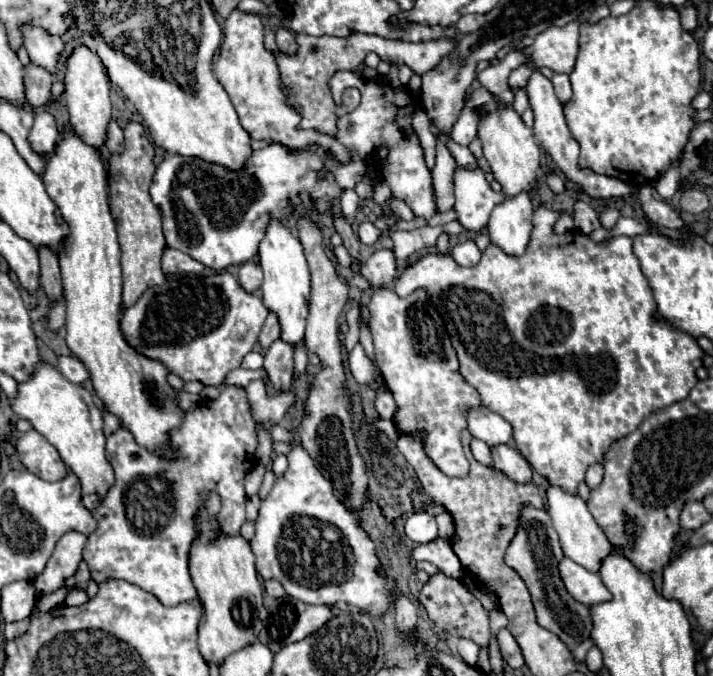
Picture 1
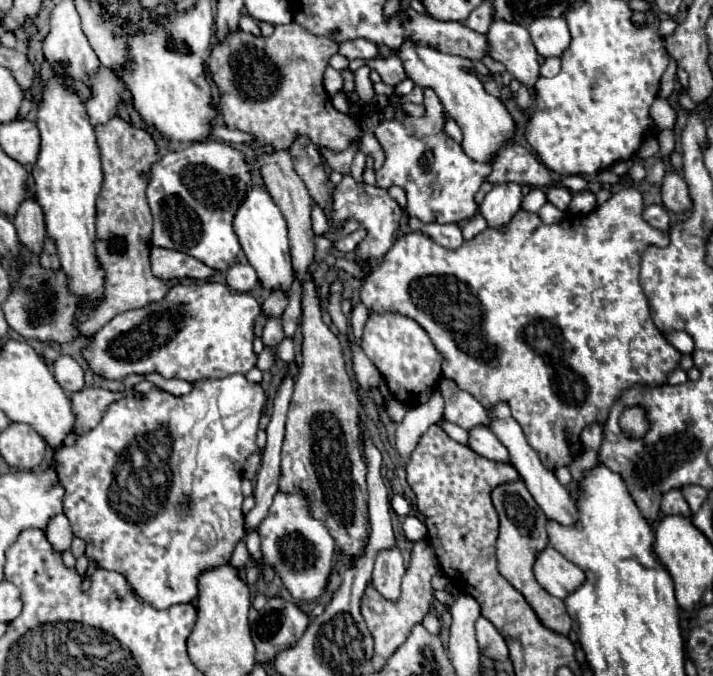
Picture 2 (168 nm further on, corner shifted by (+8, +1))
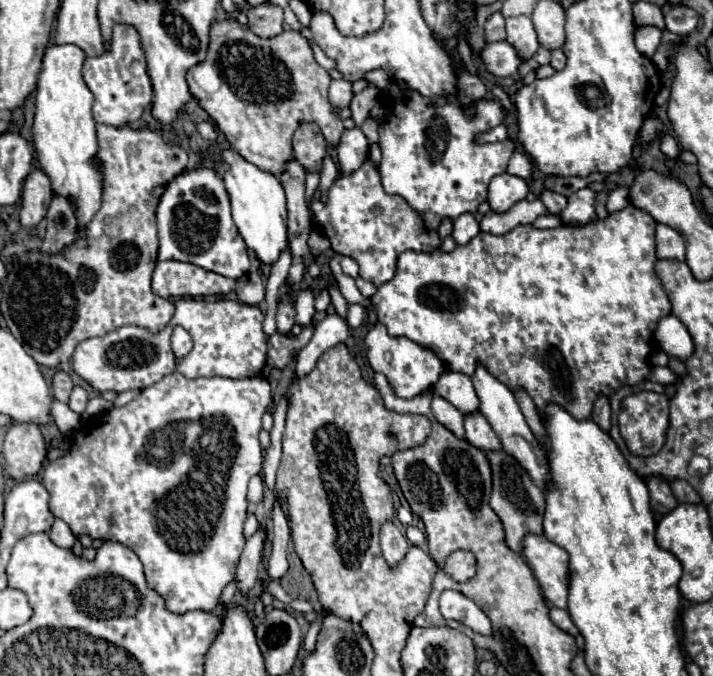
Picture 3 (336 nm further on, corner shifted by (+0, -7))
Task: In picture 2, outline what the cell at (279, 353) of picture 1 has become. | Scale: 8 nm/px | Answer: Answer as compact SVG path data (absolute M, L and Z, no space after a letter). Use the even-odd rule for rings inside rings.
M267 319L267 323L265 323L265 329L263 329L263 345L265 347L269 347L269 349L275 349L283 339L285 339L285 335L283 335L283 329L281 329L281 319Z

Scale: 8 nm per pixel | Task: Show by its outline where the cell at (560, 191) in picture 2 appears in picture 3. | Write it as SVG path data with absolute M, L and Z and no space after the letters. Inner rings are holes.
M543 189L541 201L545 203L545 207L547 207L553 215L557 215L559 211L563 211L563 207L567 205L567 197L563 197L563 195L559 195L559 193L551 191L551 189Z

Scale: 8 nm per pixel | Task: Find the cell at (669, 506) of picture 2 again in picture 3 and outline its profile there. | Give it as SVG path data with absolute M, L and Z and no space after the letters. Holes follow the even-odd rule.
M649 475L643 479L647 483L647 489L649 489L649 495L651 495L651 509L665 515L669 513L677 501L671 493L671 487L669 483L663 479L663 477L657 477L657 475Z

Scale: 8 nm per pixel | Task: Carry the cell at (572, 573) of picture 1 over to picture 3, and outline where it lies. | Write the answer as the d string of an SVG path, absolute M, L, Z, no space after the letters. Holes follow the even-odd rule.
M545 535L523 537L523 557L529 563L543 597L549 605L567 609L569 591L569 555L563 547L551 543Z

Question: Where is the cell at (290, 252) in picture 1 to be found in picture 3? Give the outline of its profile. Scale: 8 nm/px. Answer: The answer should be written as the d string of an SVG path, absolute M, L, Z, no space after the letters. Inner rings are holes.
M221 149L219 151L221 161L227 165L223 173L225 189L231 199L231 209L233 209L233 221L245 239L247 247L257 253L257 257L271 265L277 261L279 253L287 249L287 209L285 209L285 191L279 179L263 171L261 167L245 161L235 149Z

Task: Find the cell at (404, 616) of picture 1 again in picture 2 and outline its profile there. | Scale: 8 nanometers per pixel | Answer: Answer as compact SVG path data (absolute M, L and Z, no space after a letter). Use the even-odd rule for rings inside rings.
M393 547L393 549L381 551L377 555L371 585L385 599L395 603L395 599L399 599L399 595L401 595L401 579L403 579L403 575L405 575L405 567L403 567L401 553L399 553L397 547Z

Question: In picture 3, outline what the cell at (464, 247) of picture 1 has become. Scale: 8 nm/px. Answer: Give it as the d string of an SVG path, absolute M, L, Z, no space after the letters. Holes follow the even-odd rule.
M463 213L463 215L459 215L459 217L453 221L453 233L451 233L451 237L453 237L459 245L465 245L465 243L469 243L479 231L481 231L481 229L479 229L477 219L475 219L471 213Z

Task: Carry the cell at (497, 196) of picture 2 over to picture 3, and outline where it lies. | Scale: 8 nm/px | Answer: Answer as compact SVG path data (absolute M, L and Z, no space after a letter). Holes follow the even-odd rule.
M501 173L501 175L495 175L489 183L489 205L493 211L503 213L511 209L517 201L525 199L527 193L529 193L529 187L525 179L509 173Z

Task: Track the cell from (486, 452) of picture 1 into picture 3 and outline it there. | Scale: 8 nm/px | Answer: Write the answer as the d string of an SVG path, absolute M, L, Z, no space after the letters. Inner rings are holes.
M435 395L433 403L431 403L431 409L433 409L433 415L437 417L437 421L441 425L445 425L457 437L465 435L465 431L463 431L463 413L457 407L453 407L451 403L447 403L447 399Z

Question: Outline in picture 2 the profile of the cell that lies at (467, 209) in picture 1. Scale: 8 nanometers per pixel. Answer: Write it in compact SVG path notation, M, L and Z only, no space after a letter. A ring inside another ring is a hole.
M425 91L425 93L427 95L425 95L423 105L425 105L427 113L423 117L407 117L407 121L403 121L403 123L383 121L375 129L375 137L379 139L379 143L383 145L383 151L385 151L385 165L379 169L379 173L375 173L377 183L383 189L391 187L391 185L403 187L407 193L407 213L421 221L463 223L463 221L471 219L479 209L479 205L475 203L475 193L481 187L481 183L485 181L485 177L491 173L491 165L469 159L465 155L465 151L461 149L461 145L443 133L443 121L445 121L443 105L439 103L439 97L435 93L431 93L431 91Z

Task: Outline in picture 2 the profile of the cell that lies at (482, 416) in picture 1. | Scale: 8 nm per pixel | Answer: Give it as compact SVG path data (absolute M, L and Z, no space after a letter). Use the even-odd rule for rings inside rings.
M441 379L439 389L443 391L443 397L445 397L443 421L459 425L467 431L471 427L489 427L489 423L491 423L489 413L471 393L459 389L449 379Z

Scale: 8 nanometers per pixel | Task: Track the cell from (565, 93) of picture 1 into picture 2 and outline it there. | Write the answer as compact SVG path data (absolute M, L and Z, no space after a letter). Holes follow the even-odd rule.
M551 57L551 59L545 59L543 65L541 65L541 75L543 77L555 77L561 69L561 59L557 57Z

